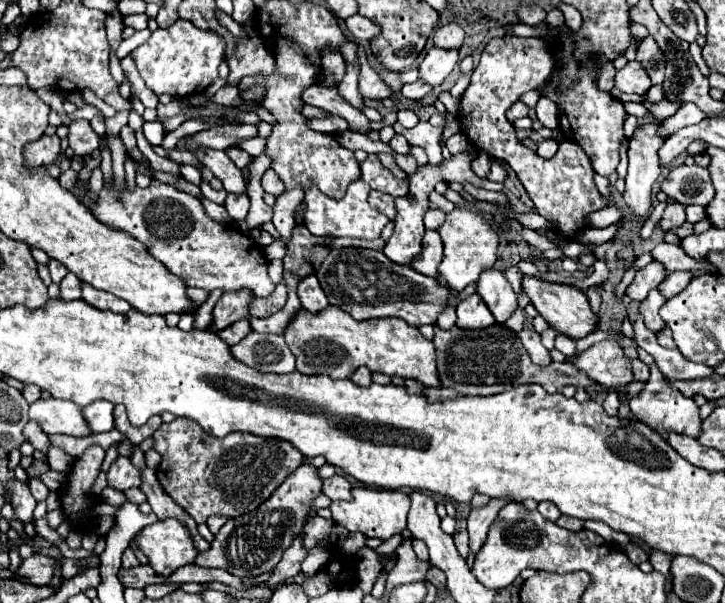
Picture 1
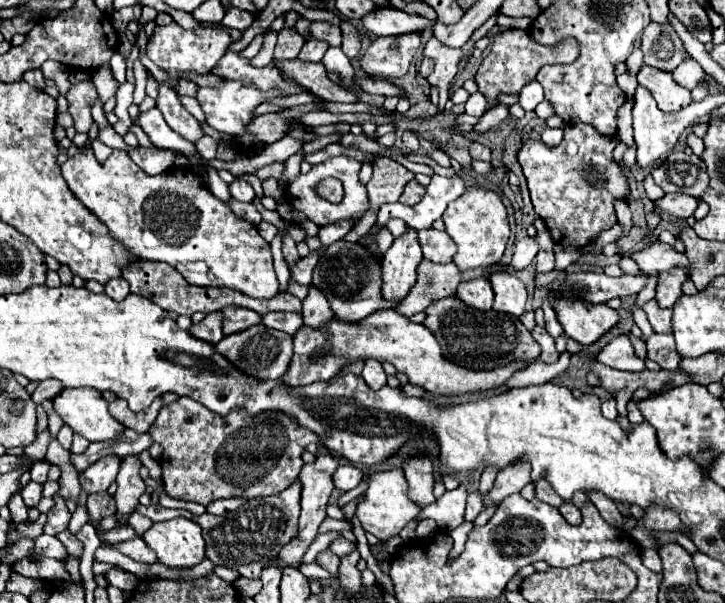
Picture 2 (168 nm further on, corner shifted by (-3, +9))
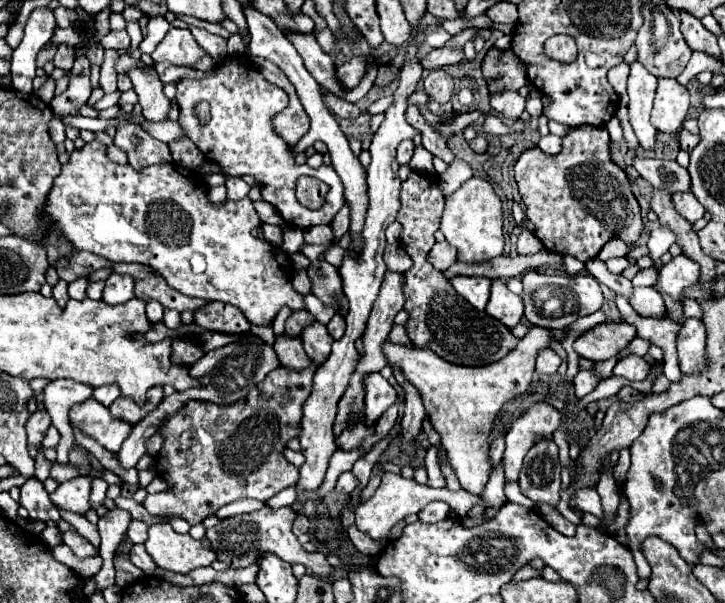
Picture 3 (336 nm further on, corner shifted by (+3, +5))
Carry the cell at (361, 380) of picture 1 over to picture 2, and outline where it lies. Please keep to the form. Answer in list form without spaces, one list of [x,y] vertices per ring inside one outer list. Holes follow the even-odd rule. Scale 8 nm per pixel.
[[[367,360],[365,366],[363,366],[361,376],[367,382],[367,386],[375,388],[375,390],[379,390],[385,384],[385,378],[387,378],[385,372],[383,372],[383,368],[381,368],[381,364],[377,360]]]

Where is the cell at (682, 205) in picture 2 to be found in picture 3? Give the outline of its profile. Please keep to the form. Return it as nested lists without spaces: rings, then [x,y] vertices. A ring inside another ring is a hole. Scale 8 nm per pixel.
[[[691,190],[673,194],[673,204],[677,206],[677,210],[679,210],[689,222],[697,222],[697,220],[703,218],[703,214],[705,214],[705,208],[701,206],[701,202],[695,198],[695,194],[693,194]]]

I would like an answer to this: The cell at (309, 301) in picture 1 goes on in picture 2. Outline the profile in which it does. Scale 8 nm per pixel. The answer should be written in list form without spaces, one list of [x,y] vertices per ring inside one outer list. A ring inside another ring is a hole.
[[[309,284],[309,294],[303,300],[303,322],[307,326],[317,328],[317,326],[323,326],[331,318],[333,318],[333,310],[331,310],[329,300],[319,288]]]

